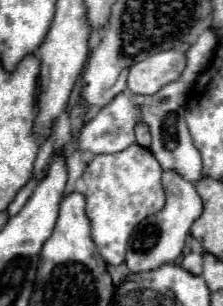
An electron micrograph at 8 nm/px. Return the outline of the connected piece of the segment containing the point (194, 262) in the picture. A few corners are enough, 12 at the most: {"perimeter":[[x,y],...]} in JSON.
{"perimeter":[[190,252],[182,258],[182,268],[192,274],[202,272],[202,254]]}

